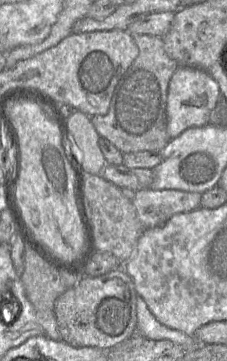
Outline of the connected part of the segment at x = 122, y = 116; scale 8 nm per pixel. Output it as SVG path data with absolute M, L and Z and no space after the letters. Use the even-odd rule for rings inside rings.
M132 35L139 53L120 78L105 115L89 116L100 137L111 142L123 154L138 151L162 151L171 140L166 130L168 84L179 67L164 50L159 36Z

